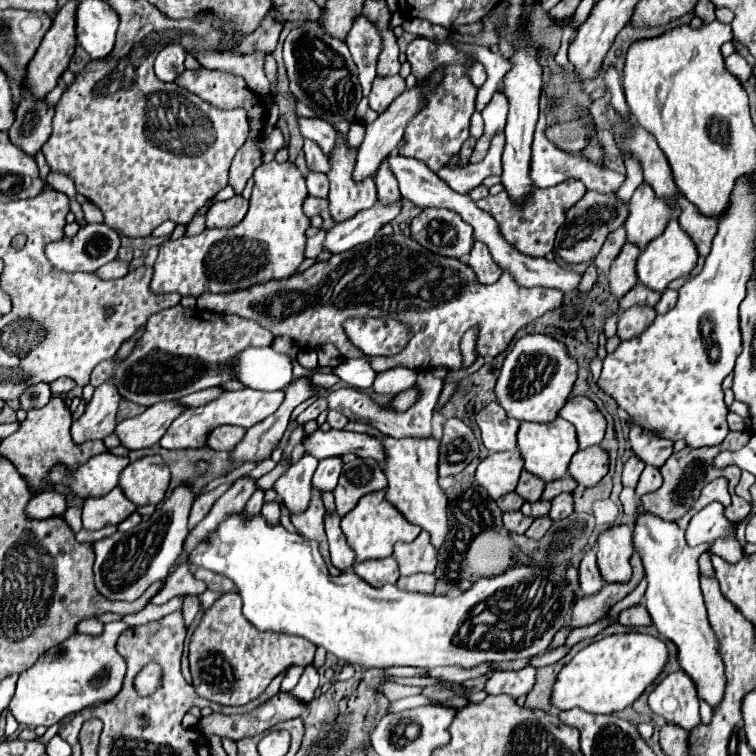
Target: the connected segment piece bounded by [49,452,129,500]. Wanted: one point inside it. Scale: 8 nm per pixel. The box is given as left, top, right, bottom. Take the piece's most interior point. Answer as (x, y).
(100, 473)

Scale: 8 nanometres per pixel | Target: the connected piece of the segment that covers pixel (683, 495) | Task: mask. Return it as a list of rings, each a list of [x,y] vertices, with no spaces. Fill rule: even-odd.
[[[735,430],[735,432],[729,432],[727,438],[725,438],[721,444],[717,444],[717,446],[703,446],[703,448],[685,446],[683,450],[675,452],[675,454],[661,466],[661,474],[663,474],[663,484],[661,484],[661,488],[655,490],[655,492],[649,492],[649,494],[645,494],[645,496],[641,496],[641,506],[643,506],[647,512],[657,514],[657,516],[663,518],[663,520],[679,520],[681,516],[685,516],[685,514],[693,508],[693,504],[695,504],[697,498],[701,496],[703,486],[705,486],[709,480],[715,480],[715,478],[719,478],[719,476],[725,476],[725,478],[729,480],[729,492],[731,492],[731,498],[733,498],[731,506],[727,508],[727,516],[729,516],[729,520],[733,520],[733,522],[741,522],[741,520],[749,514],[749,510],[751,510],[749,502],[743,500],[743,498],[739,498],[739,496],[735,494],[735,486],[737,486],[737,482],[739,482],[741,470],[739,470],[737,466],[713,468],[713,458],[715,458],[719,452],[723,452],[723,450],[743,448],[743,446],[751,440],[751,436],[753,436],[751,430]]]

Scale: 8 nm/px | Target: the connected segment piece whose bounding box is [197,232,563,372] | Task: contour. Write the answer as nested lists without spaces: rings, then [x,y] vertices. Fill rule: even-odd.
[[[381,232],[367,244],[359,244],[353,250],[333,254],[329,260],[317,262],[311,268],[307,268],[301,274],[295,274],[285,280],[271,280],[241,292],[231,292],[225,296],[217,294],[205,294],[197,298],[199,310],[209,312],[221,312],[221,314],[237,314],[249,320],[259,322],[261,326],[269,328],[273,336],[289,336],[297,346],[301,348],[317,348],[323,344],[333,344],[341,352],[343,358],[365,358],[375,372],[383,372],[395,366],[405,366],[411,370],[433,370],[437,366],[443,366],[447,370],[461,370],[463,366],[463,354],[461,354],[461,336],[469,328],[477,328],[477,356],[481,358],[495,358],[499,352],[507,348],[511,338],[517,334],[519,328],[533,322],[535,318],[543,316],[547,310],[553,310],[561,304],[563,292],[555,288],[521,288],[507,272],[501,274],[501,278],[485,286],[477,280],[475,272],[463,264],[457,258],[447,258],[429,252],[427,248],[419,246],[415,240],[403,234],[391,234],[381,236]],[[347,318],[393,318],[409,328],[409,342],[407,346],[393,356],[365,356],[357,346],[353,346],[345,334],[343,322]]]

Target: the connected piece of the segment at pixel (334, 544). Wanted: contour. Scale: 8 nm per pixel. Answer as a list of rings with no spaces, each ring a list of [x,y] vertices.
[[[337,512],[325,514],[325,532],[329,538],[329,552],[331,552],[331,562],[339,568],[339,570],[347,570],[353,566],[355,556],[353,550],[347,546],[345,542],[345,534],[339,526],[341,518]]]

